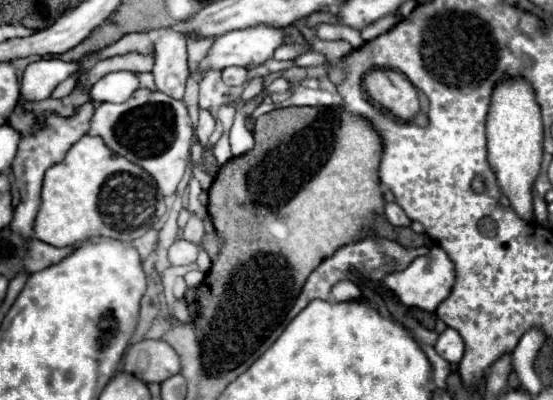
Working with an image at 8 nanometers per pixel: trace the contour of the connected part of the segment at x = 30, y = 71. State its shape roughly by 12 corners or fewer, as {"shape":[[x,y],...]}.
{"shape":[[39,60],[21,80],[23,100],[41,102],[83,60]]}

